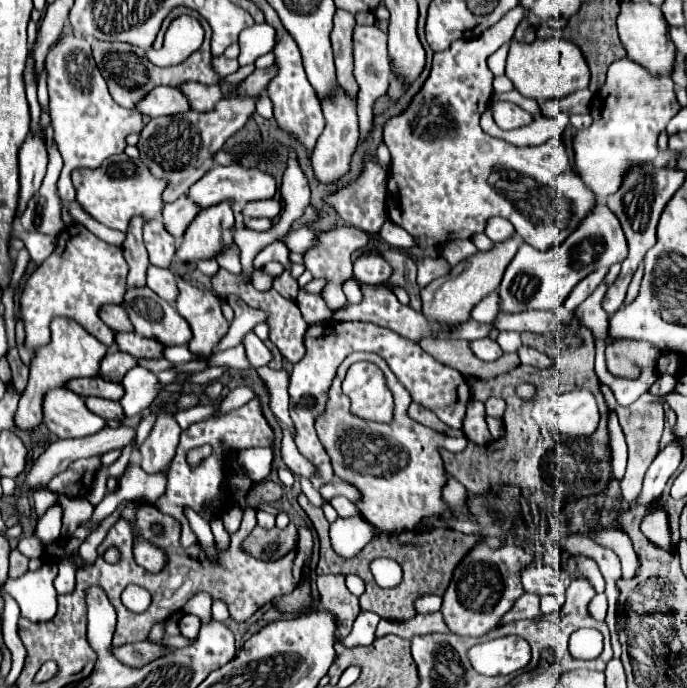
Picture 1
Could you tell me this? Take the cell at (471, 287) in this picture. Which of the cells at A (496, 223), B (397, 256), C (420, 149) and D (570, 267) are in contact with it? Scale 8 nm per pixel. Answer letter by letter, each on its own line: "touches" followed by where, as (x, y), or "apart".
A: touches (505, 239)
B: touches (421, 299)
C: touches (520, 237)
D: touches (508, 264)

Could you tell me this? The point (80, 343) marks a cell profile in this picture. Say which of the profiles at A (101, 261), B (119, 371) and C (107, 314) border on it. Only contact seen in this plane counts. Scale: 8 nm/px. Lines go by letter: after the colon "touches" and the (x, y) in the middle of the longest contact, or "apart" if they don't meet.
A: touches (79, 324)
B: touches (101, 360)
C: apart

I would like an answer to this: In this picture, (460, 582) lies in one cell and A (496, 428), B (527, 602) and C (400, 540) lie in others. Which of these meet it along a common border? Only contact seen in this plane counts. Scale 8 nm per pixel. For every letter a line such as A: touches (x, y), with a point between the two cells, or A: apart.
A: apart
B: touches (510, 608)
C: touches (458, 562)

